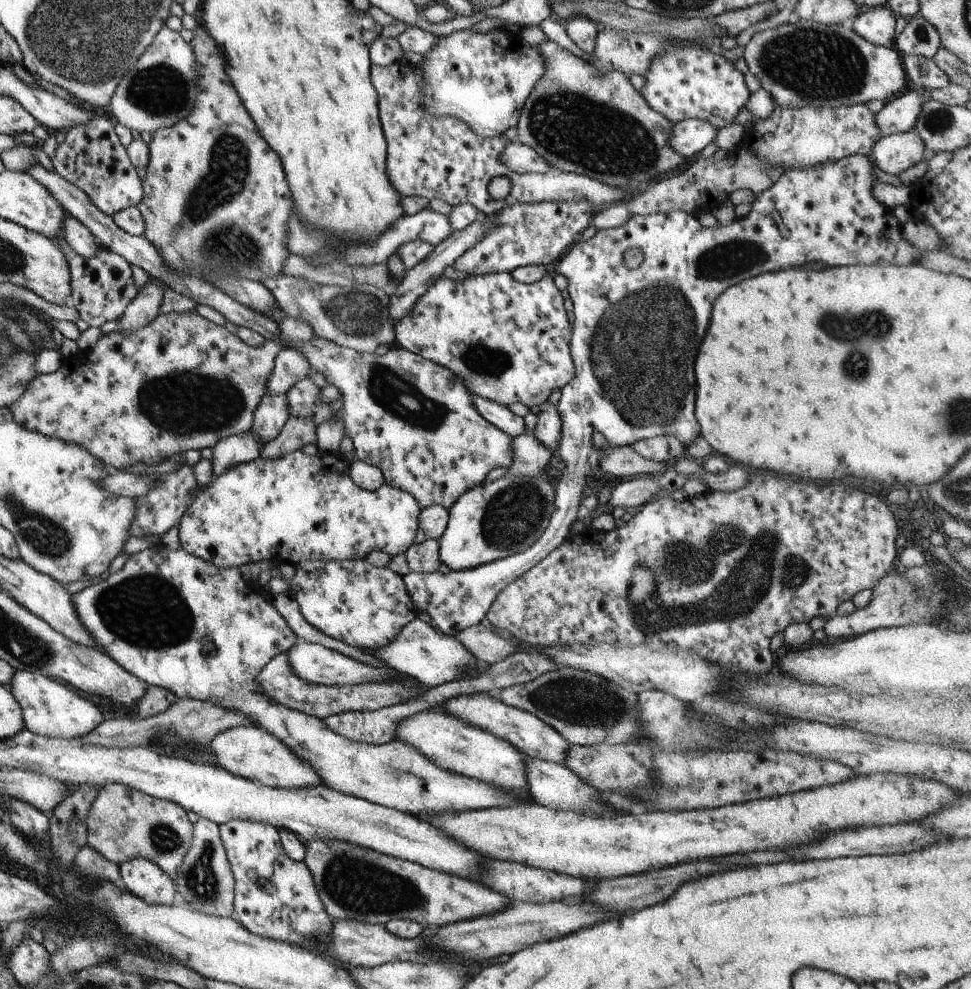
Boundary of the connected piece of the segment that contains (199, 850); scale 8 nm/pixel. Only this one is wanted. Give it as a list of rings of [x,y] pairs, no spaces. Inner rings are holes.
[[[198,817],[192,825],[189,848],[184,852],[172,883],[187,907],[206,915],[231,917],[234,878],[218,833],[218,825],[203,817]]]

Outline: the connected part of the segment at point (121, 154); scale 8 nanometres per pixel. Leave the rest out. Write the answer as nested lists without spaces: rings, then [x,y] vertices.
[[[94,115],[84,123],[73,125],[49,158],[53,171],[82,190],[97,210],[110,217],[127,207],[135,207],[143,196],[142,181],[113,131],[115,124],[113,119]]]

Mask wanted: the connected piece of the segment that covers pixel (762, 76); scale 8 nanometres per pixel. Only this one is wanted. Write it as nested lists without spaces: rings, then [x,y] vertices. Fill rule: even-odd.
[[[791,19],[771,29],[765,29],[752,34],[749,42],[740,48],[741,56],[748,71],[757,77],[760,88],[766,90],[774,100],[775,105],[788,107],[824,106],[846,107],[865,104],[867,100],[887,100],[901,92],[905,84],[906,74],[902,68],[901,55],[893,48],[874,45],[863,40],[846,24],[822,25],[815,21]]]

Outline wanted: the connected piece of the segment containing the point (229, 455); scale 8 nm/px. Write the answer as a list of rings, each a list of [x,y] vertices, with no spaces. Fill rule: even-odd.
[[[243,433],[219,439],[212,448],[210,463],[212,466],[211,480],[223,471],[235,465],[249,462],[260,456],[262,440],[253,433]]]

